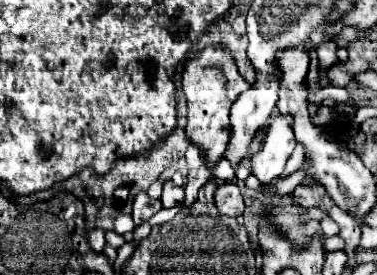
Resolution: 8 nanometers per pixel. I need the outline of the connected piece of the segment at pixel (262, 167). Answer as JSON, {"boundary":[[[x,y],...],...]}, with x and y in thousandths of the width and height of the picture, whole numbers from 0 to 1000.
{"boundary":[[[729,422],[698,538],[666,567],[666,625],[692,669],[714,669],[740,647],[756,618],[756,596],[782,545],[782,495],[772,473],[772,422]]]}

